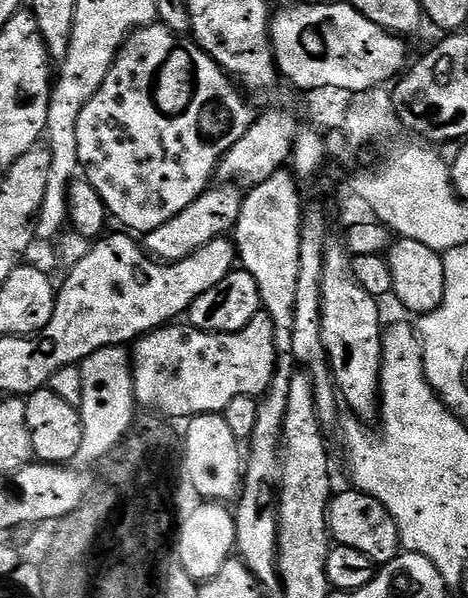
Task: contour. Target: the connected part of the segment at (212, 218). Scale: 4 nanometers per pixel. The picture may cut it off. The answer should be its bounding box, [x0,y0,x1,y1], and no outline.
[141,182,245,262]

